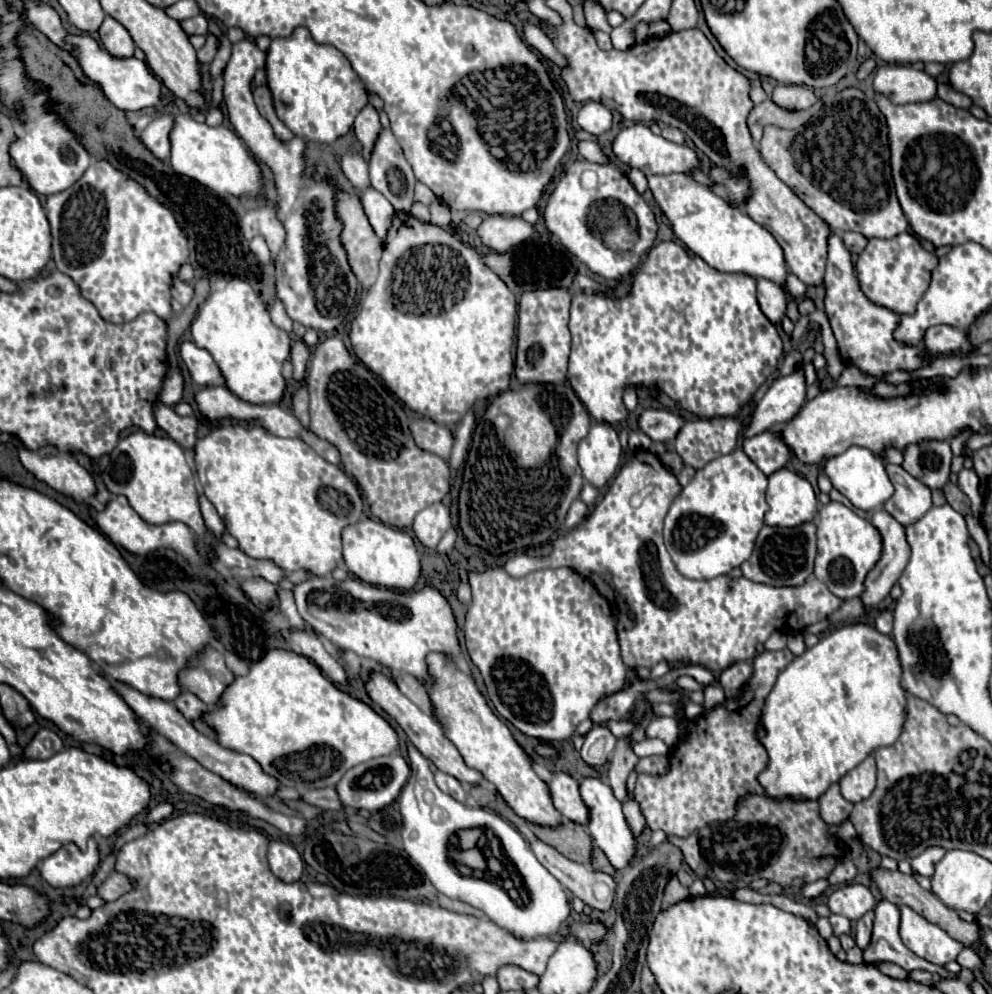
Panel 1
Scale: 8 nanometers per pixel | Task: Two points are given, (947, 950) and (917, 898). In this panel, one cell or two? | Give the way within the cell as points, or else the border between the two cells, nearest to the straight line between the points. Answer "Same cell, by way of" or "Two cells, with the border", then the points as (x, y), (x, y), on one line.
Two cells, with the border (899, 908), (908, 906), (910, 909), (913, 909), (924, 919), (943, 929), (952, 939), (960, 941), (963, 948)

